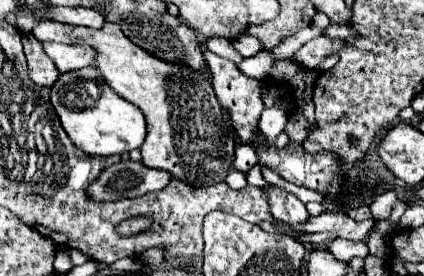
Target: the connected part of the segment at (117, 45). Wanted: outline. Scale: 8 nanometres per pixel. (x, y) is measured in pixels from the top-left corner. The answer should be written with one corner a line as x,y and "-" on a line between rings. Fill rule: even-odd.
40,19
32,35
38,41
58,41
66,45
88,45
96,49
94,69
126,101
136,105
148,123
142,151
146,167
164,169
190,185
214,185
226,179
234,161
234,139
222,125
222,105
206,73
182,63
168,63
134,45
118,25
106,23
102,29
76,27
54,19

